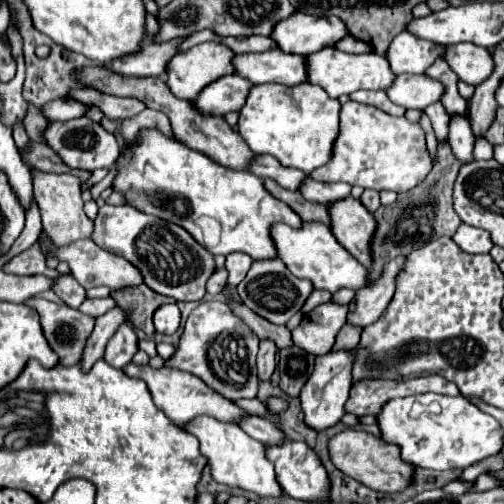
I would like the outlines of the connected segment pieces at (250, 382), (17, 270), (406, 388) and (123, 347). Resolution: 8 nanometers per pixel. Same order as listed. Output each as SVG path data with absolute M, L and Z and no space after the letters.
M206 300L188 316L176 352L166 358L166 368L200 376L212 390L228 400L256 398L260 386L260 378L256 376L256 352L258 336L236 318L224 302Z
M40 240L36 244L32 244L32 248L20 252L10 262L6 262L2 266L2 270L8 272L8 274L18 274L18 276L30 276L30 274L44 274L44 276L50 276L50 278L62 276L58 270L50 270L46 266L44 254L40 252Z
M430 374L426 378L414 378L414 380L362 380L352 386L346 412L354 416L372 414L376 416L380 408L396 396L410 396L410 394L422 394L422 392L438 392L446 396L458 396L456 384L444 380L442 376Z
M122 324L118 332L108 340L104 360L114 368L124 368L132 362L134 354L138 352L138 336L130 324Z

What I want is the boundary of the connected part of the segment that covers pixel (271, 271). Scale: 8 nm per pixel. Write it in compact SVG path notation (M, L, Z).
M278 258L274 260L258 260L248 270L246 278L238 284L238 296L244 300L248 308L252 308L258 316L274 322L274 324L286 324L306 302L314 286L308 280L292 276L288 272L286 264L282 264Z

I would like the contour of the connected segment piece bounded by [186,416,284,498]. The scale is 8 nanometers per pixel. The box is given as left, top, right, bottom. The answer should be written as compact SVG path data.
M198 416L186 426L186 432L194 434L200 440L200 452L208 460L210 476L214 482L228 488L242 488L254 492L260 498L280 498L284 494L276 480L274 468L266 458L266 446L258 440L252 440L240 426L226 424L210 416Z

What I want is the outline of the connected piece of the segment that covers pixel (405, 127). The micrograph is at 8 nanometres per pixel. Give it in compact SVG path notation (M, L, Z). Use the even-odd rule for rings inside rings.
M348 100L340 108L340 132L332 146L332 160L316 168L310 176L320 182L348 182L350 186L372 190L408 192L428 176L430 168L432 160L420 124L408 122L404 116L394 118L378 112L376 106Z

